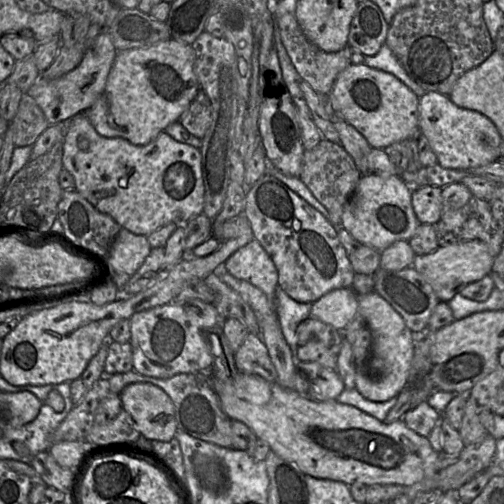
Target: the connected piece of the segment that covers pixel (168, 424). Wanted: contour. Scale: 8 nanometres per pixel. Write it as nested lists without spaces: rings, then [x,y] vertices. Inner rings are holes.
[[[136,382],[120,393],[122,409],[133,418],[140,434],[149,440],[168,442],[177,431],[171,398],[159,387]]]

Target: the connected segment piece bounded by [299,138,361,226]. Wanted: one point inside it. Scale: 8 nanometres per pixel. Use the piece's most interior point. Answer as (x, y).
(328, 171)

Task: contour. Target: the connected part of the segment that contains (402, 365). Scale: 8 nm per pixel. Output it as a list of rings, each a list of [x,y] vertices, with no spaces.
[[[376,291],[357,296],[358,311],[371,333],[373,366],[379,376],[372,378],[362,372],[356,372],[355,388],[368,400],[383,402],[397,396],[406,384],[409,374],[414,342],[413,332],[408,329],[403,318]]]

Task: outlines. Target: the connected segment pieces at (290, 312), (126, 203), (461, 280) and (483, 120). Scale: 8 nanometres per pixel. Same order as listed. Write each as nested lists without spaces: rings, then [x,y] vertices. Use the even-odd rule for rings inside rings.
[[[280,287],[275,290],[276,314],[283,336],[292,352],[294,366],[299,362],[297,357],[296,329],[308,317],[312,303],[299,303],[289,297]]]
[[[86,112],[76,114],[69,121],[60,123],[66,123],[62,164],[74,177],[74,189],[98,211],[111,216],[121,228],[137,235],[148,236],[162,226],[169,223],[184,224],[203,212],[204,184],[200,149],[174,140],[165,131],[143,146],[134,145],[120,137],[104,137],[97,133]],[[79,137],[87,138],[87,150],[78,147]]]
[[[468,240],[448,246],[439,246],[428,254],[415,255],[412,267],[424,277],[440,301],[448,302],[468,283],[489,275],[494,259],[495,257],[490,254],[484,242]]]
[[[427,92],[419,97],[419,129],[437,157],[437,163],[443,168],[466,170],[497,161],[498,147],[503,139],[494,123],[480,112],[460,108],[449,96],[438,92]]]

